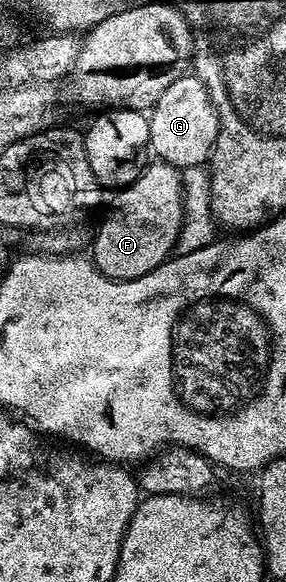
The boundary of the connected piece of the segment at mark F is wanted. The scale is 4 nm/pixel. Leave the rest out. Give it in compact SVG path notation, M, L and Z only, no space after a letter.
M163 161L150 163L137 179L113 194L116 196L104 215L104 224L96 231L90 258L111 279L133 279L150 273L169 258L180 238L185 213L181 172Z

